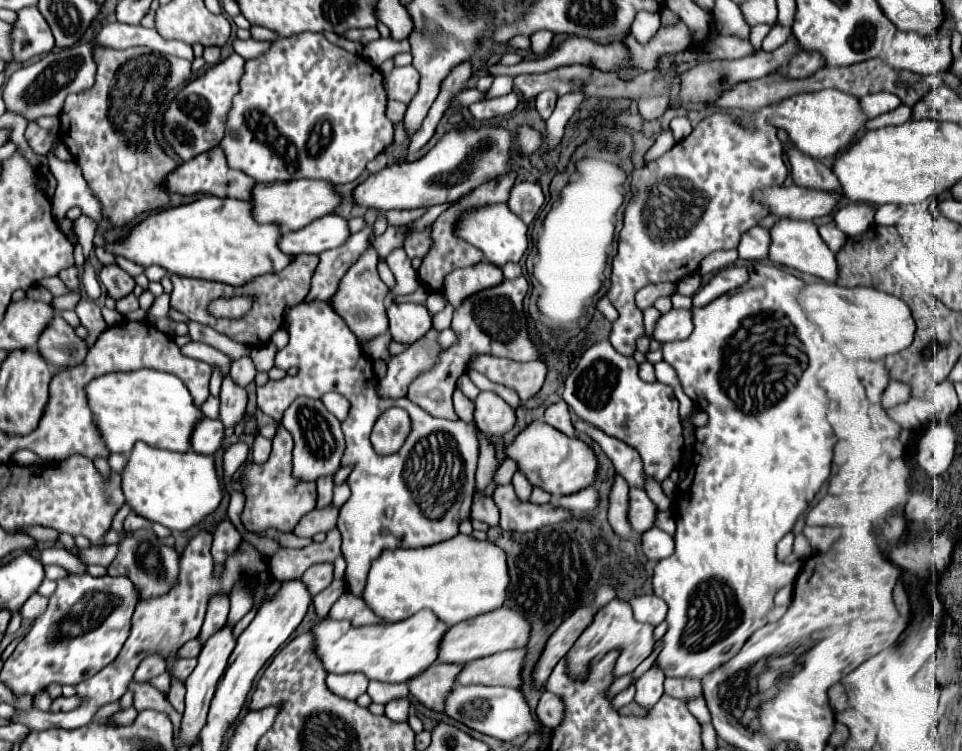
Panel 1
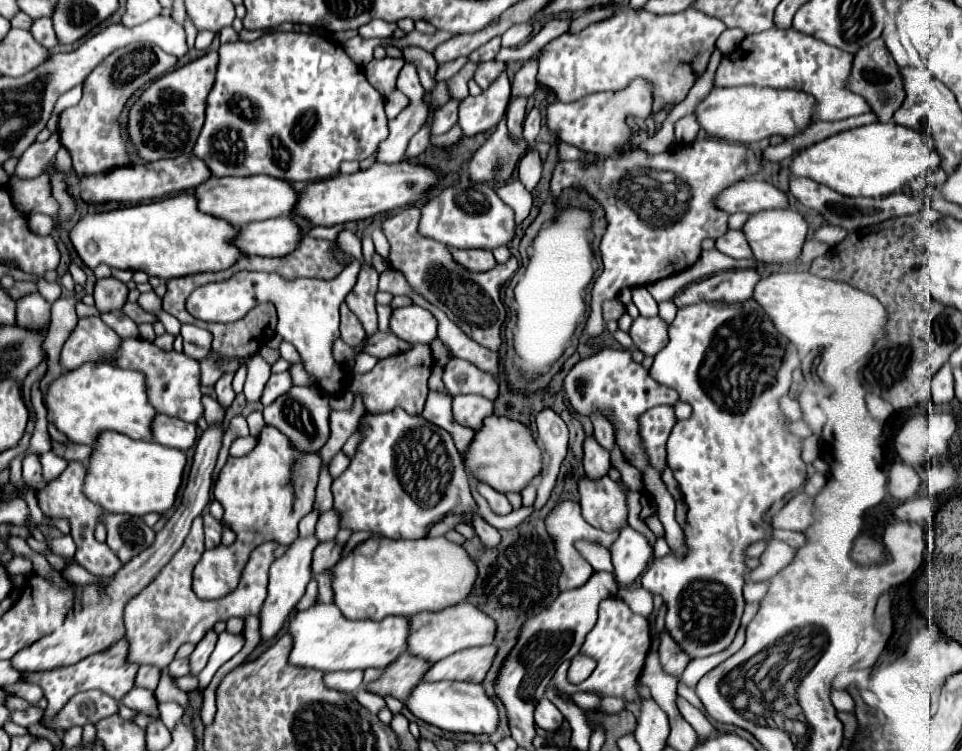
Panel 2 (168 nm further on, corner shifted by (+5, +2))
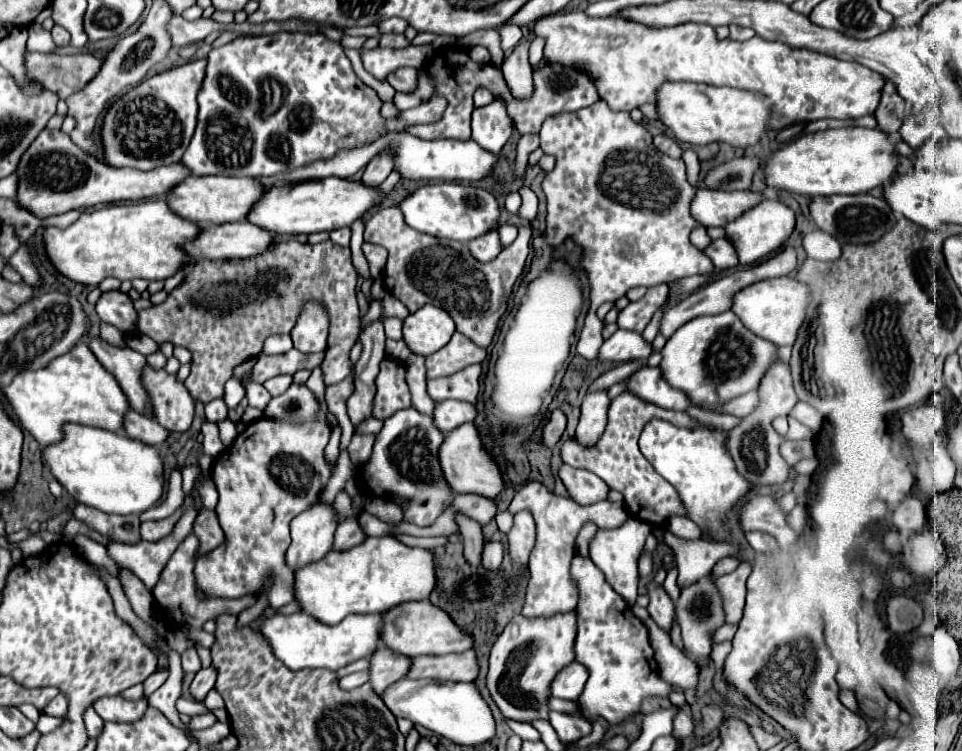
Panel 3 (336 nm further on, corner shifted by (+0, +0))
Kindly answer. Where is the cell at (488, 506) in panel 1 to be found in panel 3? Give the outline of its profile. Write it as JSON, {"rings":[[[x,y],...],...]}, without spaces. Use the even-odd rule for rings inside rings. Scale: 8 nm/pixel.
{"rings":[[[486,541],[484,553],[482,553],[482,567],[486,571],[496,571],[500,567],[500,563],[502,563],[502,557],[504,557],[504,545]]]}

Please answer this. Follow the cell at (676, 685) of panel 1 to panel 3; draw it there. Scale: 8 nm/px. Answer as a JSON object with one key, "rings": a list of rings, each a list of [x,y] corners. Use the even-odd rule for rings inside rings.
{"rings":[[[650,581],[650,583],[646,585],[646,589],[648,589],[648,599],[650,599],[650,603],[648,603],[646,609],[648,609],[650,617],[652,617],[662,629],[670,631],[672,617],[674,617],[674,603],[670,601],[668,593],[664,591],[664,587],[656,585],[654,581]]]}

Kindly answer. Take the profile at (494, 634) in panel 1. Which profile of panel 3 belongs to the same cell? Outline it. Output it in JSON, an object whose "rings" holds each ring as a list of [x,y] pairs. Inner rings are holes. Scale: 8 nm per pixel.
{"rings":[[[410,601],[402,603],[398,607],[392,607],[382,613],[382,631],[380,631],[380,641],[406,657],[414,655],[446,655],[446,653],[464,653],[472,647],[472,639],[454,627],[454,621],[444,613],[438,611],[432,603],[426,601]]]}

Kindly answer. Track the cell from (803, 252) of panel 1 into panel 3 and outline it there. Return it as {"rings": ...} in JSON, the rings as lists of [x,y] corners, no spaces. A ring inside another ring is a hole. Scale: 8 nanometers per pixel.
{"rings":[[[762,199],[758,205],[750,207],[740,217],[726,225],[726,239],[734,245],[740,265],[754,265],[772,255],[774,251],[778,251],[778,247],[782,247],[790,233],[794,231],[794,225],[796,217],[790,207],[774,199]]]}

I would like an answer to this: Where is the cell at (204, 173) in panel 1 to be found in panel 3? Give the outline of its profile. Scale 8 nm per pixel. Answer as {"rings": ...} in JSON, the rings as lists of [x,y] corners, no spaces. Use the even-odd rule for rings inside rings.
{"rings":[[[44,129],[42,135],[38,135],[32,141],[32,145],[24,151],[14,173],[18,177],[16,203],[22,209],[36,215],[38,219],[62,215],[70,209],[80,209],[80,207],[98,207],[114,201],[164,195],[170,187],[178,185],[182,179],[190,175],[190,171],[186,171],[182,163],[158,167],[154,171],[110,167],[100,159],[96,159],[94,155],[88,155],[80,147],[76,147],[72,139],[60,129],[58,131]]]}

